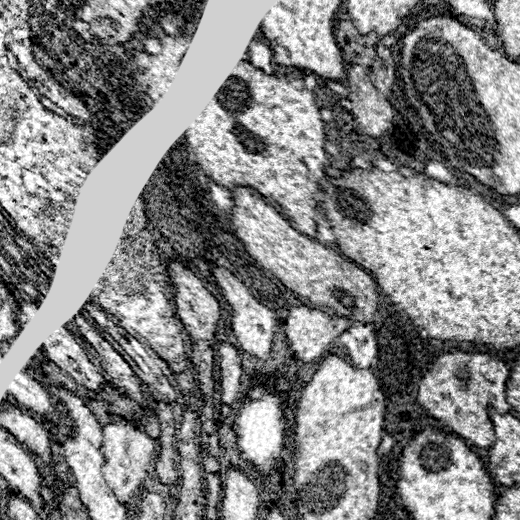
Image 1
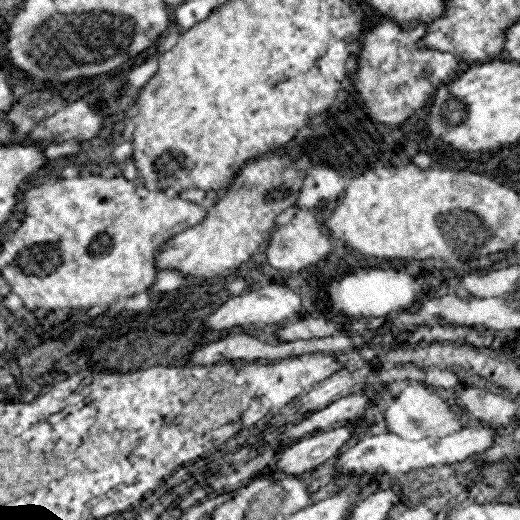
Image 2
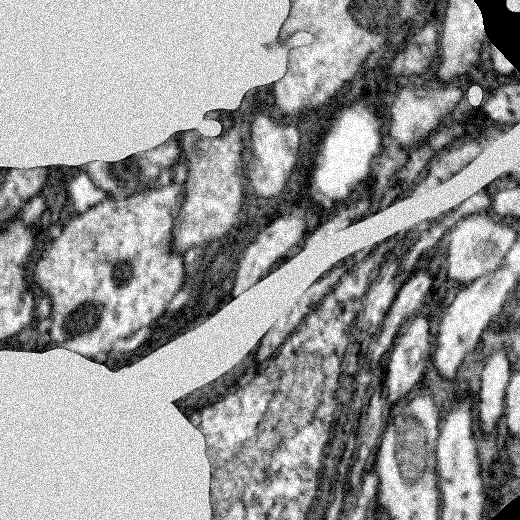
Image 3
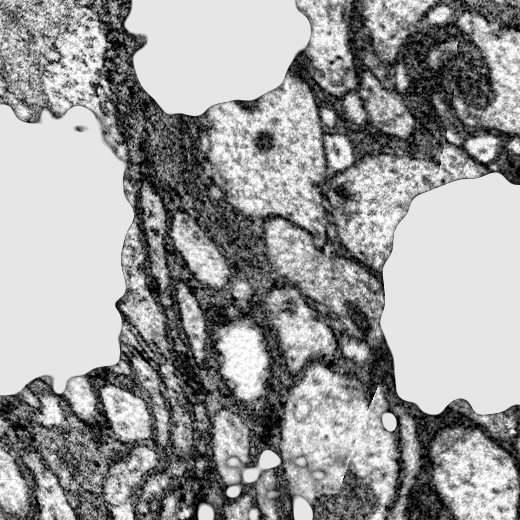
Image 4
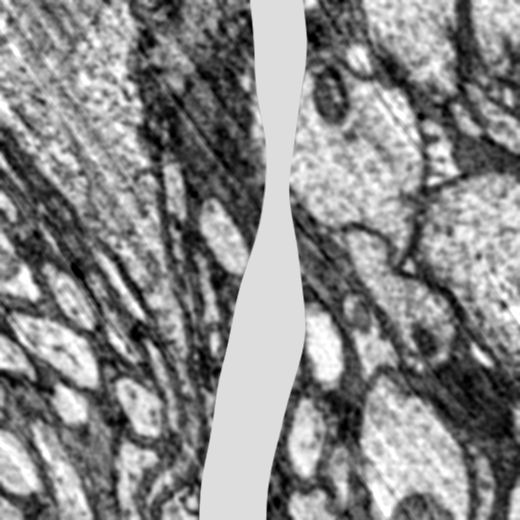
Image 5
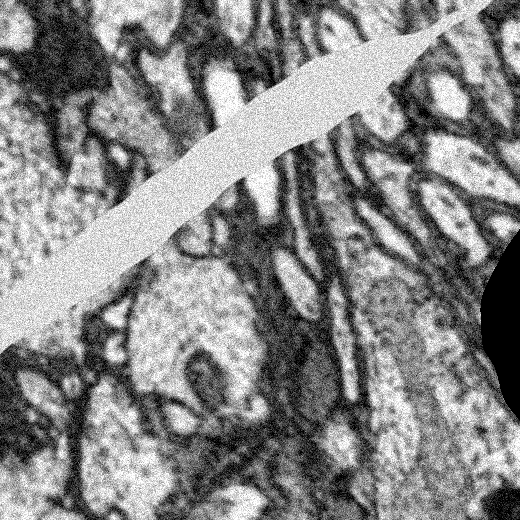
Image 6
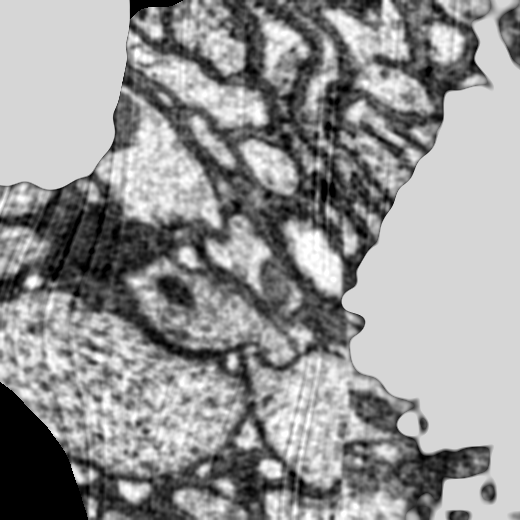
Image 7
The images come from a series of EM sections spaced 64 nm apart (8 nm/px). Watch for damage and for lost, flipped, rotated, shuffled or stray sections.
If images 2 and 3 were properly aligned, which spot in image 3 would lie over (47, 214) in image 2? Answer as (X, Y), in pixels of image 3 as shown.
(61, 288)

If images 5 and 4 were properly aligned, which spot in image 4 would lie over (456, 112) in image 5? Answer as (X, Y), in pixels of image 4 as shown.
(353, 109)

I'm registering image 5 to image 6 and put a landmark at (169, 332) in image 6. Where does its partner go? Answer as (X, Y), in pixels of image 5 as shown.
(371, 152)

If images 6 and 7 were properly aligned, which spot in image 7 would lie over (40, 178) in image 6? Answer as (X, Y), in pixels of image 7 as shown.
(177, 382)

